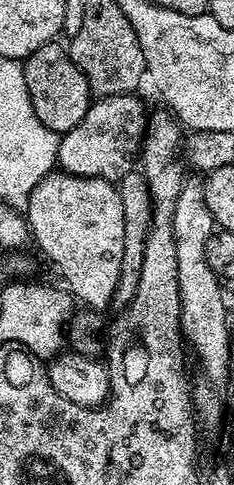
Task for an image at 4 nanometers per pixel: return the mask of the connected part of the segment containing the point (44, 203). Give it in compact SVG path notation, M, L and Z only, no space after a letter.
M61 171L49 173L40 179L40 183L36 183L32 195L26 201L24 216L33 244L38 244L43 255L58 268L59 275L66 280L65 288L78 301L80 299L86 304L83 306L102 311L109 303L110 296L118 293L124 257L124 206L120 204L117 184L99 177L77 177Z

